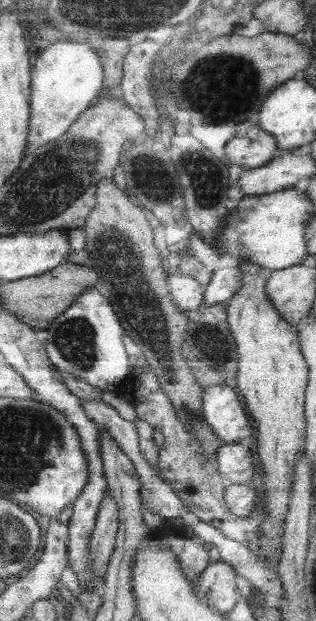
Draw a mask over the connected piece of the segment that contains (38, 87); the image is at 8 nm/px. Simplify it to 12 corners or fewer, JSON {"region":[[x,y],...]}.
{"region":[[86,42],[33,57],[26,152],[68,130],[103,88]]}

